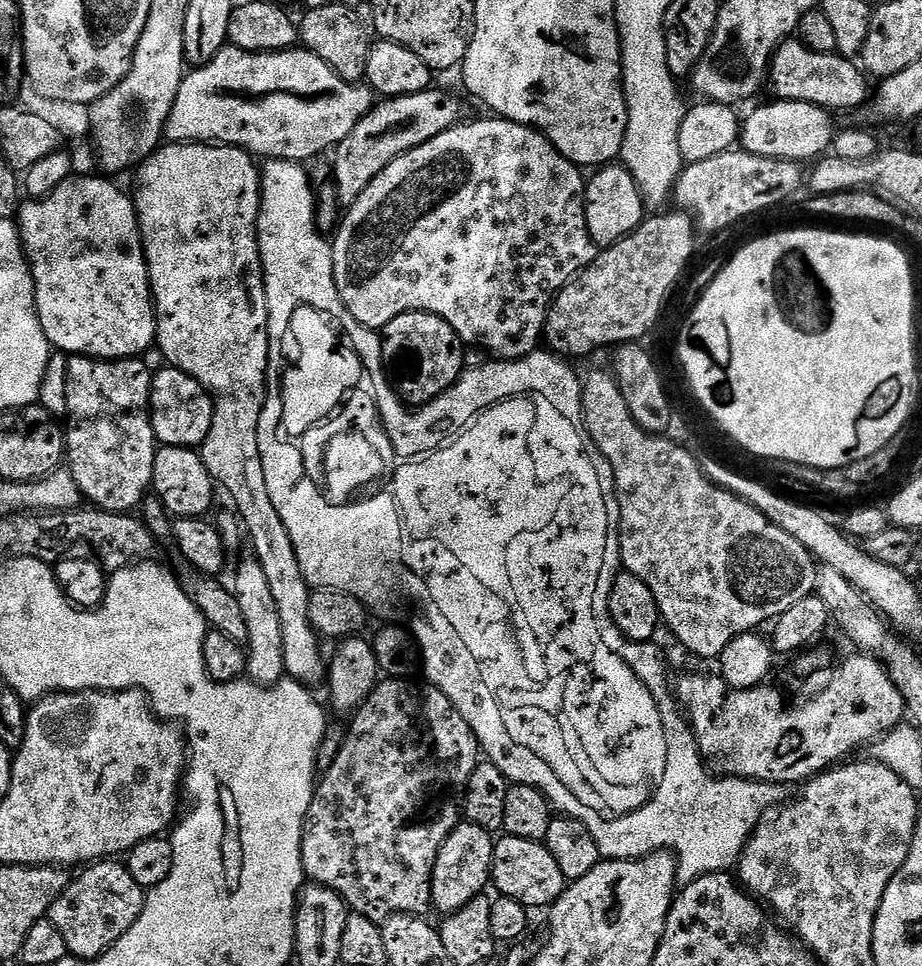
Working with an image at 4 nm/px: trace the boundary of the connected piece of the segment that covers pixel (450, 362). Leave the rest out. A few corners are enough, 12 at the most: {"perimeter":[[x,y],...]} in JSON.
{"perimeter":[[407,312],[380,354],[408,406],[466,371],[466,345],[442,318]]}

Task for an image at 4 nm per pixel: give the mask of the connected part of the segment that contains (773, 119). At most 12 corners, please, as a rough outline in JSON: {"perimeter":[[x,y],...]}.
{"perimeter":[[773,99],[743,117],[743,151],[815,161],[833,147],[829,109]]}

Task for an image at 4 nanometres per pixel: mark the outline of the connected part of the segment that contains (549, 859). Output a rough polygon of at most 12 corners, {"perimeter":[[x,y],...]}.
{"perimeter":[[539,840],[495,841],[496,892],[547,909],[566,881]]}

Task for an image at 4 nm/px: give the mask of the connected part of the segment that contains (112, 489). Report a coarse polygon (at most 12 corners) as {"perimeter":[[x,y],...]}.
{"perimeter":[[68,356],[66,468],[135,513],[158,447],[154,372]]}

